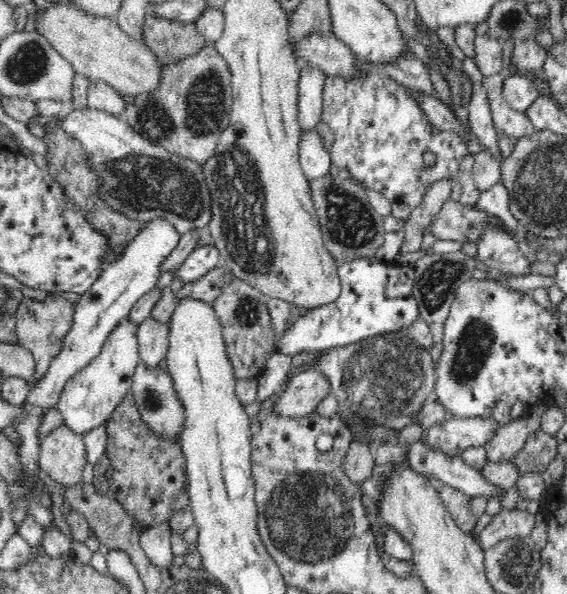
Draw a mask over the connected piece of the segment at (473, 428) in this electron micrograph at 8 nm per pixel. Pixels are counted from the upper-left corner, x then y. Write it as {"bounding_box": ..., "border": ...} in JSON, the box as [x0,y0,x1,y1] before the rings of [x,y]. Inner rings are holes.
{"bounding_box":[422,415,500,456],"border":[[[449,415],[443,422],[427,428],[422,438],[427,447],[449,456],[461,456],[467,447],[484,447],[497,434],[500,425],[493,419]]]}

